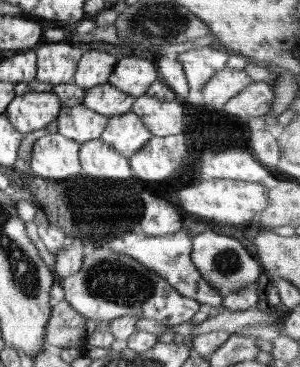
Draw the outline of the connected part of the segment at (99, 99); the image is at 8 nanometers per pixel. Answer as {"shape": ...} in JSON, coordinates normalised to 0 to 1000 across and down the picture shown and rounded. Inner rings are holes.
{"shape":[[[363,223],[293,243],[273,275],[303,302],[360,322],[437,305],[443,278],[447,264],[410,253]]]}

